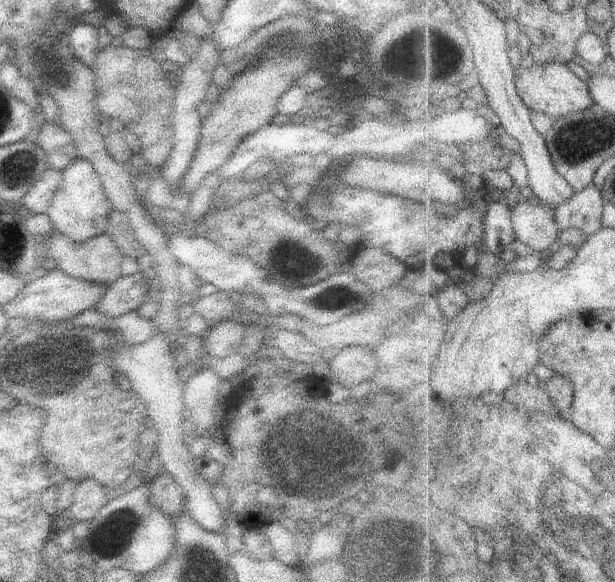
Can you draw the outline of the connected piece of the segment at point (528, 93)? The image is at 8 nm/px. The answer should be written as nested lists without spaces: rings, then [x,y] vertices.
[[[532,63],[532,66],[526,68],[520,66],[518,70],[520,72],[515,78],[515,83],[520,98],[532,111],[548,114],[555,121],[576,112],[584,112],[595,102],[590,94],[588,83],[578,78],[564,63]]]

